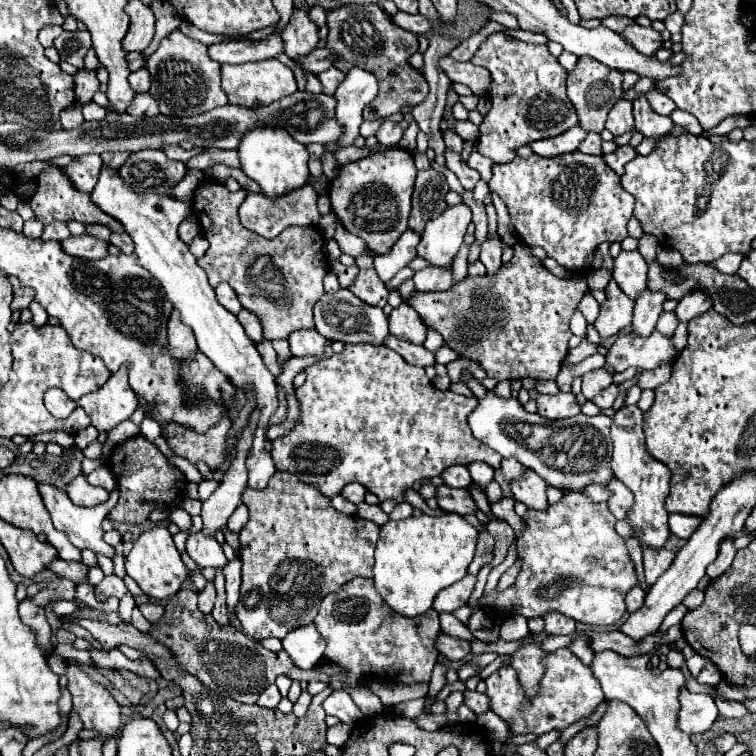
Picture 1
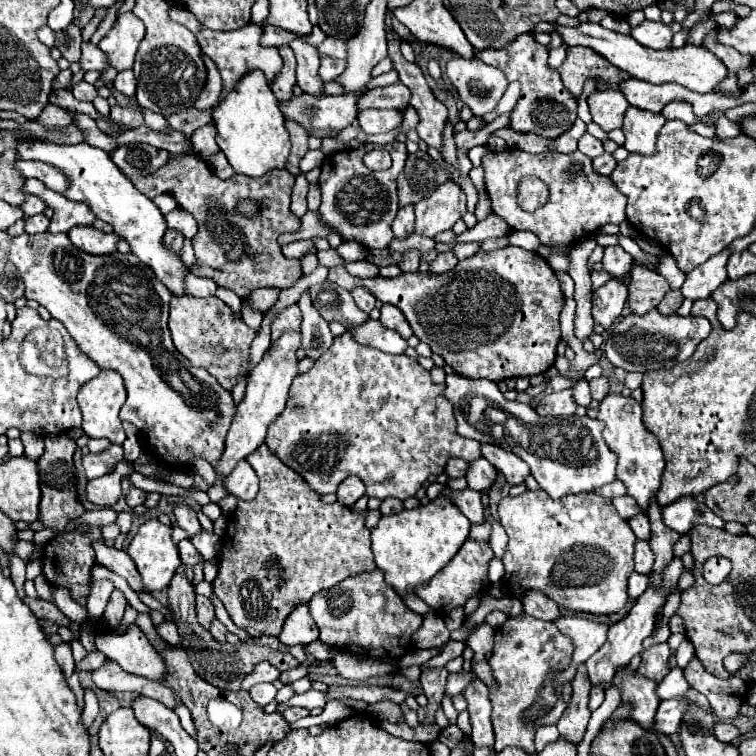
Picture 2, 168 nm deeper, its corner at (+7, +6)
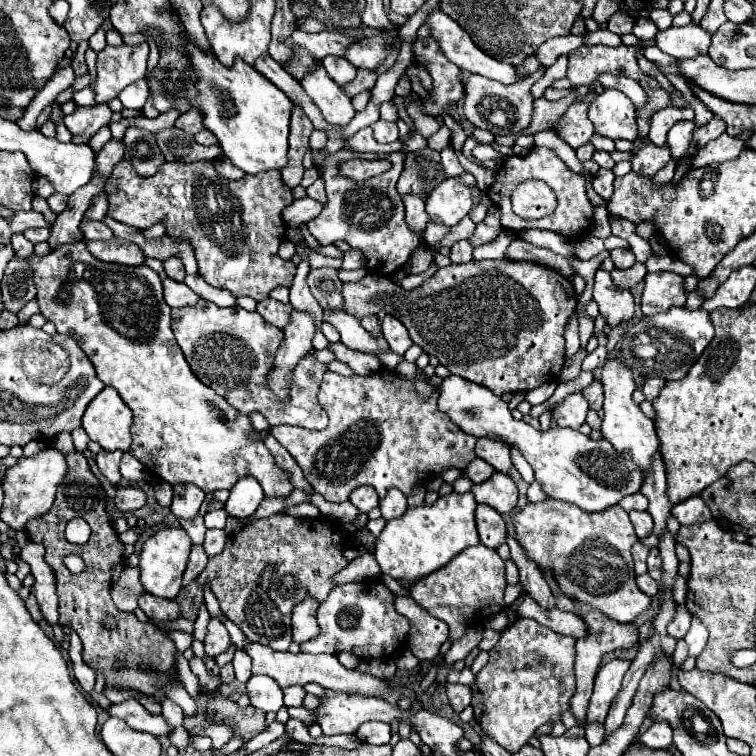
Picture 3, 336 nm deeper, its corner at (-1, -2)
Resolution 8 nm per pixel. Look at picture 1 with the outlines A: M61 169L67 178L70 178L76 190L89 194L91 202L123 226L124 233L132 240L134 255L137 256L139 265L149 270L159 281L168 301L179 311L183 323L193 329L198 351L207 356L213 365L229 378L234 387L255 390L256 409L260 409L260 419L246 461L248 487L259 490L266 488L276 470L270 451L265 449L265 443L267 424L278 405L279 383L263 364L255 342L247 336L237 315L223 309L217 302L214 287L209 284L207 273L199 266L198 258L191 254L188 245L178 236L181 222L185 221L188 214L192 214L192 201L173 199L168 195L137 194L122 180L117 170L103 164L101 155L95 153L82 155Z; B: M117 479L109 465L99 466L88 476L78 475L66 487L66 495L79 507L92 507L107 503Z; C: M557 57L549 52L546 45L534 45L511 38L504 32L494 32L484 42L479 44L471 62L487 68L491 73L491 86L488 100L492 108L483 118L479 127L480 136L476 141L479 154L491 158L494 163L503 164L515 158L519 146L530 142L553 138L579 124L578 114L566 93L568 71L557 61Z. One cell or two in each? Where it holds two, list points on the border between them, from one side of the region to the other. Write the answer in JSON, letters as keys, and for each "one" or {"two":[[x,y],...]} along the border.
{"A":{"two":[[103,164],[100,167],[98,178],[90,194]]},"B":{"two":[[86,476],[90,483],[100,485],[110,492]]},"C":"one"}

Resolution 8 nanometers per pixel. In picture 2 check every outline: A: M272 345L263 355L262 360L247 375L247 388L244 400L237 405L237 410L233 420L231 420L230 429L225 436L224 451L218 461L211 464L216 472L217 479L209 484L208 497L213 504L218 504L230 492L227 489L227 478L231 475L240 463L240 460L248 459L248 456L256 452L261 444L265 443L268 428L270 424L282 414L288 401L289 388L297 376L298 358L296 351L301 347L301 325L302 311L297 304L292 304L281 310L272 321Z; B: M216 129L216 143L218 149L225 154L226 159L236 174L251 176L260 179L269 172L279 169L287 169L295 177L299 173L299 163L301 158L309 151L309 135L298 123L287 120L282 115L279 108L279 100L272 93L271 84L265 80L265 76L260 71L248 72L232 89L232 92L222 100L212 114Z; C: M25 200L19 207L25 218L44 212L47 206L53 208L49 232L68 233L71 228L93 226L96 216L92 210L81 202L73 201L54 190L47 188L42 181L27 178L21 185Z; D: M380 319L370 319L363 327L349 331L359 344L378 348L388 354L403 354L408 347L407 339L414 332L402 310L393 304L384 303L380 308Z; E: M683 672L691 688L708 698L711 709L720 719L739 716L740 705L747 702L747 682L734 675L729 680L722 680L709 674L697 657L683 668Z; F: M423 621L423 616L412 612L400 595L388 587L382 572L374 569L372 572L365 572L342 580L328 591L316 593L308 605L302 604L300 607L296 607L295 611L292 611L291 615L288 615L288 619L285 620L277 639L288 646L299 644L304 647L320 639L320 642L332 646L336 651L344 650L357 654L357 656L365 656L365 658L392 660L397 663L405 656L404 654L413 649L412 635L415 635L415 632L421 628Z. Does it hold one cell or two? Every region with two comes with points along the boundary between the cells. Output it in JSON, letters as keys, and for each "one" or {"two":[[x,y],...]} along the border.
{"A":{"two":[[300,332],[286,330],[276,341],[272,341]]},"B":{"two":[[285,119],[284,127],[291,143],[286,160],[287,168]]},"C":{"two":[[25,195],[28,193],[37,195],[47,205]]},"D":{"two":[[380,319],[386,327],[394,329],[406,339]]},"E":"one","F":{"two":[[308,605],[307,608],[317,626],[319,638]]}}

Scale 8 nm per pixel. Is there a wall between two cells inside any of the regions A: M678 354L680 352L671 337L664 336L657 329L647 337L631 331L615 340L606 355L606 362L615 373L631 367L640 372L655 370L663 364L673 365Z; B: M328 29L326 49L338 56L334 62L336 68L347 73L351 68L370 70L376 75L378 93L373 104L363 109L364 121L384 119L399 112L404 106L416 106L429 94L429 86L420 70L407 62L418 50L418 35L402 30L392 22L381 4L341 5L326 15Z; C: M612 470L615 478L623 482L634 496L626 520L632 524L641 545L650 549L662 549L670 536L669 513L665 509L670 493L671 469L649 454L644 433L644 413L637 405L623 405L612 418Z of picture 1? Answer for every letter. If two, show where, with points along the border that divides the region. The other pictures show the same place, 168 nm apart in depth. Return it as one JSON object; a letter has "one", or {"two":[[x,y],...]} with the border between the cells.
{"A":"one","B":"one","C":"one"}

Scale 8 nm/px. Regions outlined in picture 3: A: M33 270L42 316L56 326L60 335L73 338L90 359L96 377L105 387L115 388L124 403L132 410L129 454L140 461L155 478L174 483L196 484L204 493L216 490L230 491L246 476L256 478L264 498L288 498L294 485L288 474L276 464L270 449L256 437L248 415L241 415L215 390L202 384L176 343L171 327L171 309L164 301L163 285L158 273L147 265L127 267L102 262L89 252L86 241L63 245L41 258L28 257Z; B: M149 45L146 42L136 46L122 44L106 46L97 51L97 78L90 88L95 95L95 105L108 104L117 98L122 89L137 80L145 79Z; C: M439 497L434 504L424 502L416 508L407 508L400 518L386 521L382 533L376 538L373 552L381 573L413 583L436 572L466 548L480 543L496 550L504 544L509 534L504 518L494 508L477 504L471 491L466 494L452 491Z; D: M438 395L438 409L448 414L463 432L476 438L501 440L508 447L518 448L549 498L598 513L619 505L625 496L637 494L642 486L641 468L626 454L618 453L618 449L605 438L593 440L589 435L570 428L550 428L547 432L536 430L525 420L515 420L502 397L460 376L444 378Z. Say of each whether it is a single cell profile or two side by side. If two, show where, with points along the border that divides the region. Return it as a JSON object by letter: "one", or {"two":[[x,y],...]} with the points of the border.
{"A":"one","B":"one","C":{"two":[[477,504],[474,510],[474,521],[479,542]]},"D":"one"}

